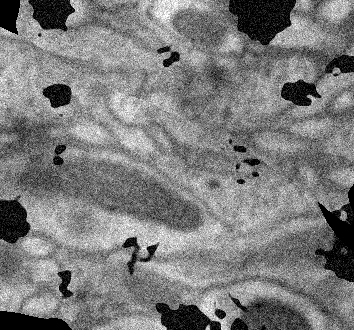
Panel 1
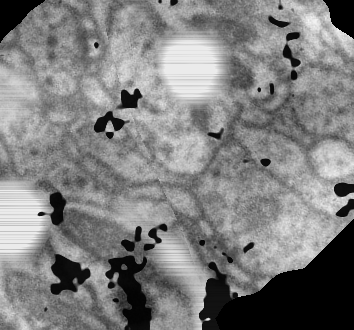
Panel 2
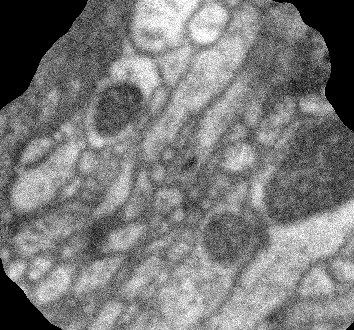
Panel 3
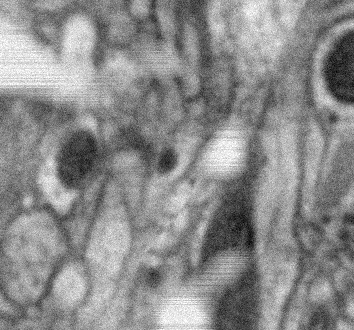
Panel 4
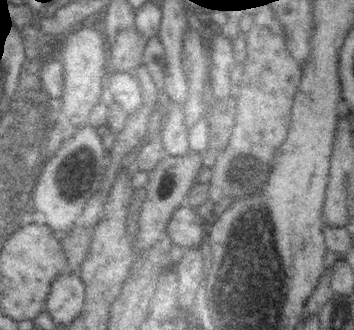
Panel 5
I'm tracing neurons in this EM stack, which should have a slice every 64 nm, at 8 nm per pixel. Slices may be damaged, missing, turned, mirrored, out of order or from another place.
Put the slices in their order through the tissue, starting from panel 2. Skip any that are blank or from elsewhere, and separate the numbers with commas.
2, 1, 4, 5, 3

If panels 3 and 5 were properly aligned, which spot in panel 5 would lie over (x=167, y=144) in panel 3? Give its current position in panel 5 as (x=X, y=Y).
(x=134, y=184)

